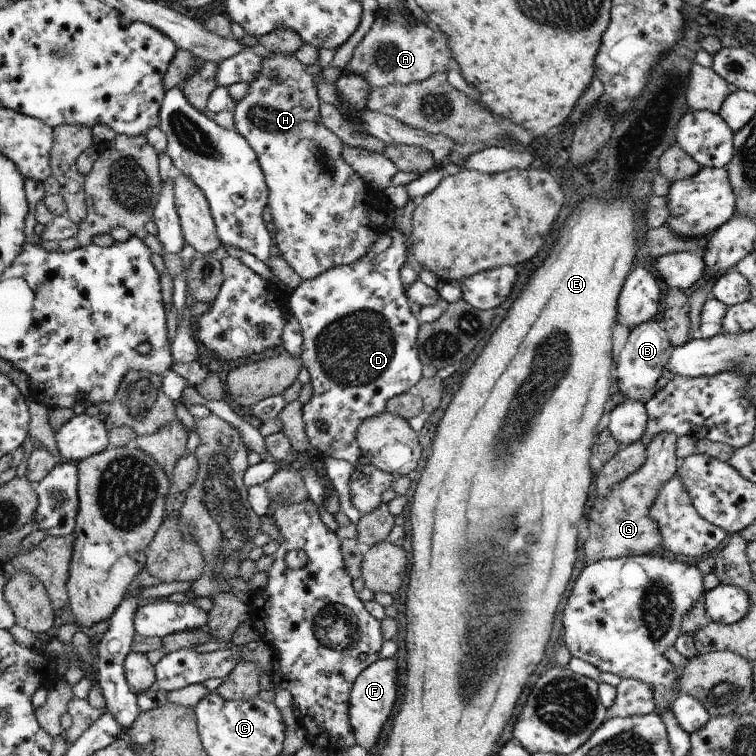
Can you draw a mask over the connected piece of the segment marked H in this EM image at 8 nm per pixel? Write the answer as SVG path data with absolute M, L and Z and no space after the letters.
M270 53L263 58L262 68L259 70L256 78L249 82L249 90L247 95L235 104L233 111L235 131L240 133L252 147L252 150L258 157L261 169L263 170L265 181L269 190L268 206L272 208L272 218L274 223L274 247L273 250L284 257L284 260L303 278L304 281L312 280L316 275L319 275L322 271L328 270L330 267L336 265L345 265L353 263L358 260L362 255L366 254L366 251L372 246L372 243L376 240L378 232L387 230L376 226L369 222L366 217L367 210L372 209L372 206L376 206L376 210L381 208L384 210L385 202L378 198L376 189L366 184L365 180L342 158L341 152L344 144L340 139L331 132L322 123L319 113L319 96L317 95L317 78L322 72L324 67L320 63L304 64L294 56L287 58L286 55Z

